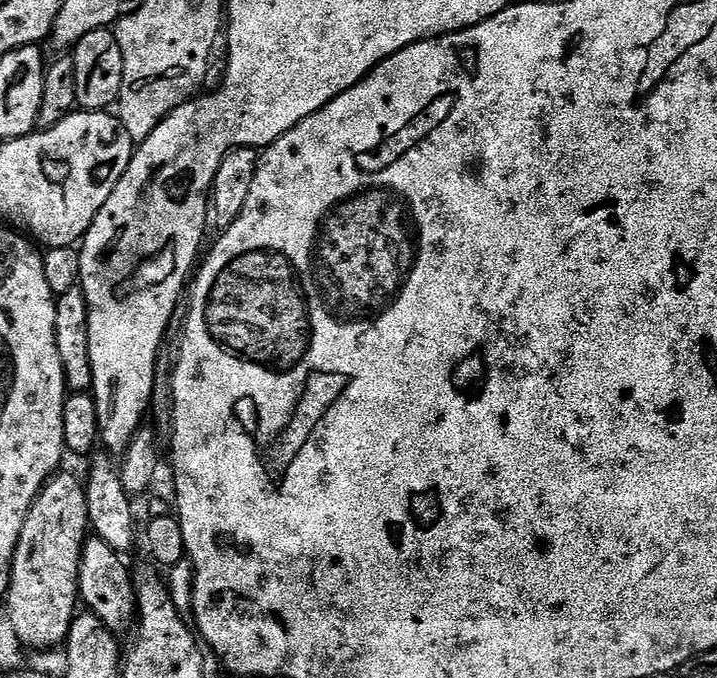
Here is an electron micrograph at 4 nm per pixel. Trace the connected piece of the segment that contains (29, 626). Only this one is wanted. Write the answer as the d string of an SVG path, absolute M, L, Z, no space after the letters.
M61 470L36 495L12 559L6 617L25 649L52 648L67 641L72 619L78 615L80 549L89 535L85 485L81 477Z

